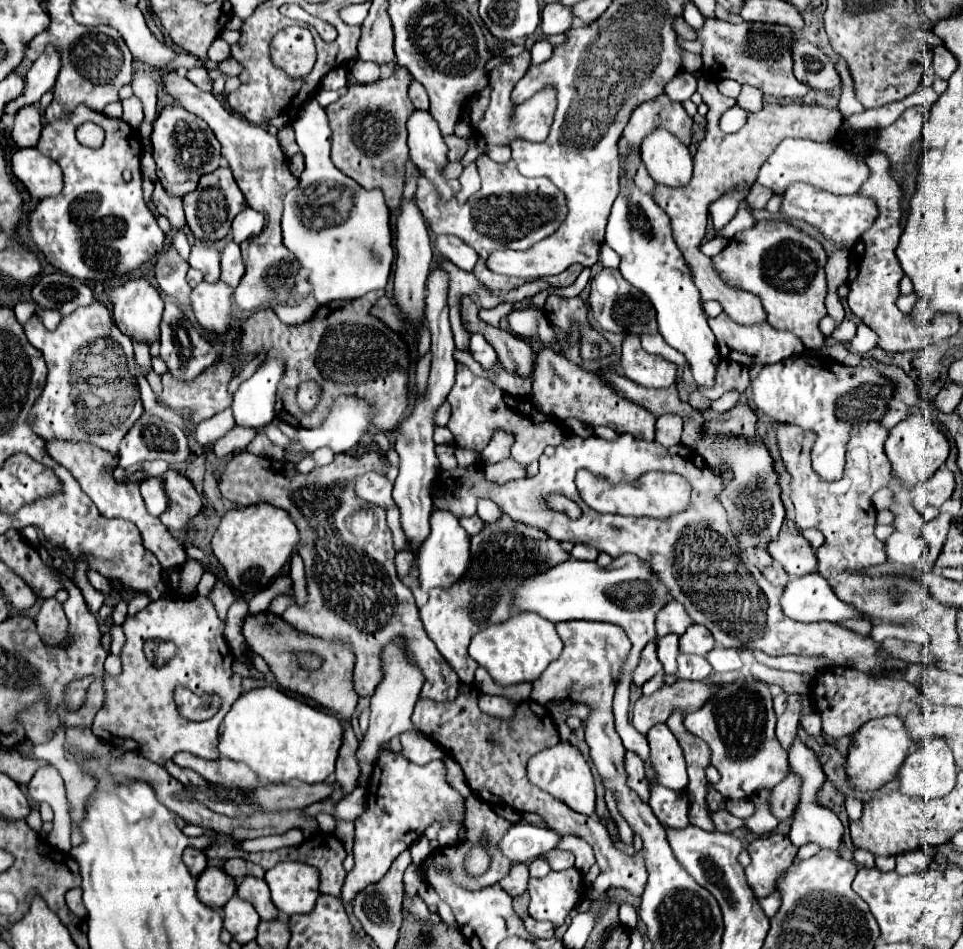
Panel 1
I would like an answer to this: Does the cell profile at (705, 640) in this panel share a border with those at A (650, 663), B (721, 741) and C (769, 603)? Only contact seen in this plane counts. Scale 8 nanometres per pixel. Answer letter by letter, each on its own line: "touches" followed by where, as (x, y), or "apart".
A: apart
B: apart
C: touches (710, 632)

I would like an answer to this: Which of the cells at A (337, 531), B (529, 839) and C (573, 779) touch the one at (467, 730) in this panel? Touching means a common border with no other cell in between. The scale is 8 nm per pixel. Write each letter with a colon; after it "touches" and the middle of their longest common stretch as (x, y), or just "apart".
A: touches (443, 701)
B: touches (553, 829)
C: touches (549, 792)

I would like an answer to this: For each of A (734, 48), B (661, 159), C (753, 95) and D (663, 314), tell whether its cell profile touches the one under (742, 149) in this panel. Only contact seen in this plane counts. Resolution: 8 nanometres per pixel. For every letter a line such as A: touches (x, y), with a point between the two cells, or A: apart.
A: touches (707, 76)
B: touches (685, 184)
C: touches (756, 111)
D: touches (678, 247)

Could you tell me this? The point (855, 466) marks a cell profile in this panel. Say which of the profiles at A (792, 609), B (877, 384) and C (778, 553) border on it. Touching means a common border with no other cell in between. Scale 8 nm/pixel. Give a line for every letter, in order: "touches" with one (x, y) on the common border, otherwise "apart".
A: touches (822, 576)
B: touches (813, 445)
C: touches (817, 561)

